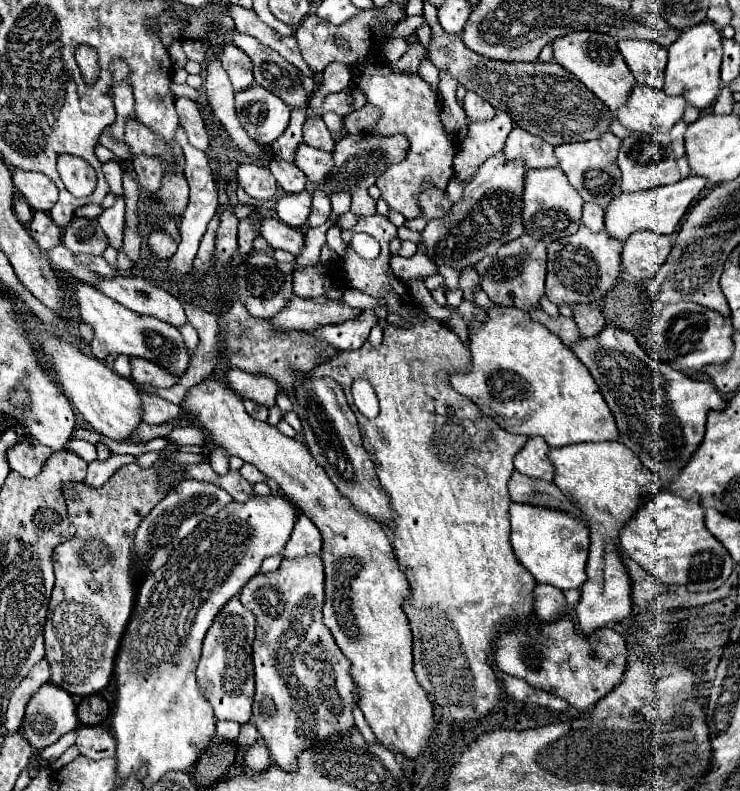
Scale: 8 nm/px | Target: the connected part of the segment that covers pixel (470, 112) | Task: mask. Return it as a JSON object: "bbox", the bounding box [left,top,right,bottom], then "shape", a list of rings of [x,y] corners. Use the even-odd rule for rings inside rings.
{"bbox":[464,91,496,121],"shape":[[[468,91],[464,97],[464,111],[470,121],[488,121],[496,115],[496,109],[482,97],[474,95],[472,91]]]}

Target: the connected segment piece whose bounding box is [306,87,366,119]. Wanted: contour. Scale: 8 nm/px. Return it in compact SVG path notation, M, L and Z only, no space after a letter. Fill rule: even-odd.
M346 87L340 93L328 95L318 109L310 109L308 107L306 109L306 119L310 119L310 117L322 117L328 111L338 113L340 117L346 117L348 113L352 113L356 109L362 109L364 105L366 105L364 103L364 93L360 91L360 87Z

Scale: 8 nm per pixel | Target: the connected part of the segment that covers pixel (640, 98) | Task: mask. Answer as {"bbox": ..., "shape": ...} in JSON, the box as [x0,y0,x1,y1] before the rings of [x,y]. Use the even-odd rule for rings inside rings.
{"bbox":[618,85,684,135],"shape":[[[636,85],[630,93],[628,105],[618,109],[618,119],[634,133],[652,135],[656,131],[672,129],[682,119],[684,109],[684,97],[670,97],[648,85]]]}

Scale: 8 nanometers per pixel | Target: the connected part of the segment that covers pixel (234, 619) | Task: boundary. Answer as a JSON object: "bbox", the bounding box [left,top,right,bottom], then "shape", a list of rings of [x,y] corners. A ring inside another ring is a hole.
{"bbox":[196,597,254,723],"shape":[[[234,597],[230,599],[220,615],[214,619],[202,645],[202,659],[196,669],[198,685],[206,691],[216,719],[230,719],[248,723],[252,715],[254,697],[254,665],[252,665],[252,643],[254,643],[254,615]]]}

